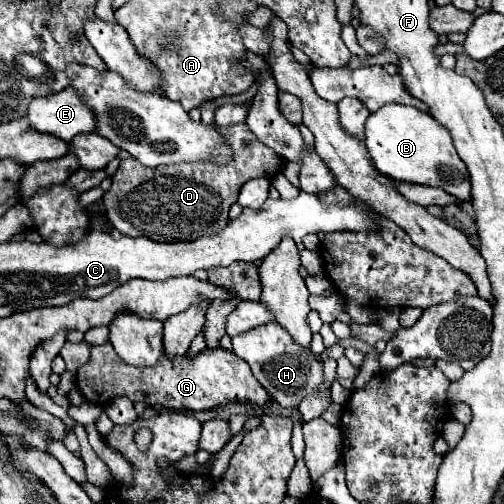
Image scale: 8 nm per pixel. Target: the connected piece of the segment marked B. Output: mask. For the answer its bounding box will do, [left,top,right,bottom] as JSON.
[365,106,471,202]

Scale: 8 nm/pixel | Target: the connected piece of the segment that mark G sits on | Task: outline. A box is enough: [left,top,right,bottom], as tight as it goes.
[77,344,271,410]

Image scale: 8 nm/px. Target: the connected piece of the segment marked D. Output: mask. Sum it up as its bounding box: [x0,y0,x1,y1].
[103,124,281,242]

